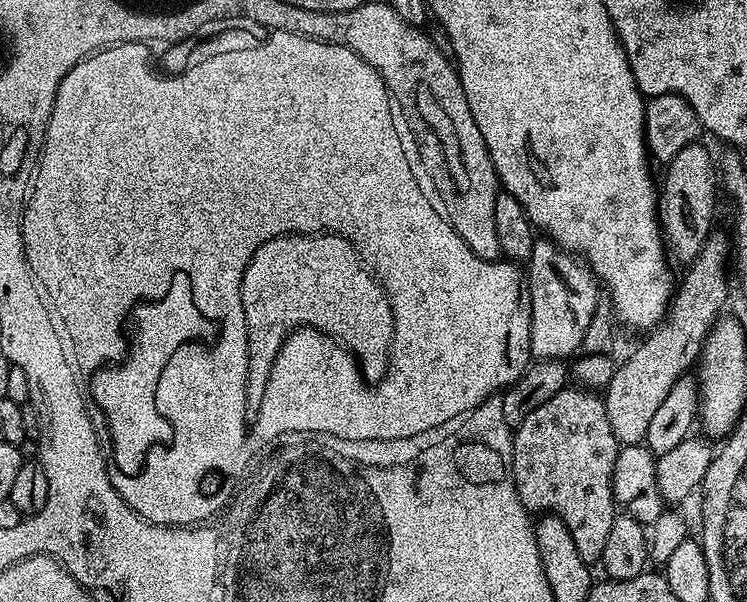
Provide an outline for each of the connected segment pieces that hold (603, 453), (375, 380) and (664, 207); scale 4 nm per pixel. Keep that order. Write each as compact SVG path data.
M576 386L559 391L545 405L538 406L513 433L512 469L520 500L529 513L562 518L574 538L574 546L578 546L578 554L582 554L589 566L599 565L603 561L606 538L618 515L612 479L620 449L621 445L610 427L603 399L593 391Z
M293 234L258 246L246 266L240 297L248 335L246 418L249 422L259 417L271 368L280 348L297 329L314 328L339 341L355 356L369 384L378 384L388 375L394 338L392 304L351 240L331 234Z
M697 142L678 150L678 154L674 154L674 158L667 161L664 184L662 180L658 188L658 215L666 252L681 266L692 263L694 257L702 250L702 242L706 242L706 238L714 230L712 219L716 216L718 160L702 145L703 143Z

